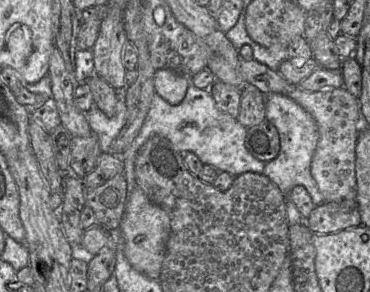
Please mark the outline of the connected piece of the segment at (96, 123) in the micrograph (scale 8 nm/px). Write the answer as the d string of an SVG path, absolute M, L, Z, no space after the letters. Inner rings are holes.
M123 89L118 91L116 112L113 116L107 116L96 105L86 114L92 133L95 133L100 142L102 152L110 152L111 145L126 123L127 106Z

